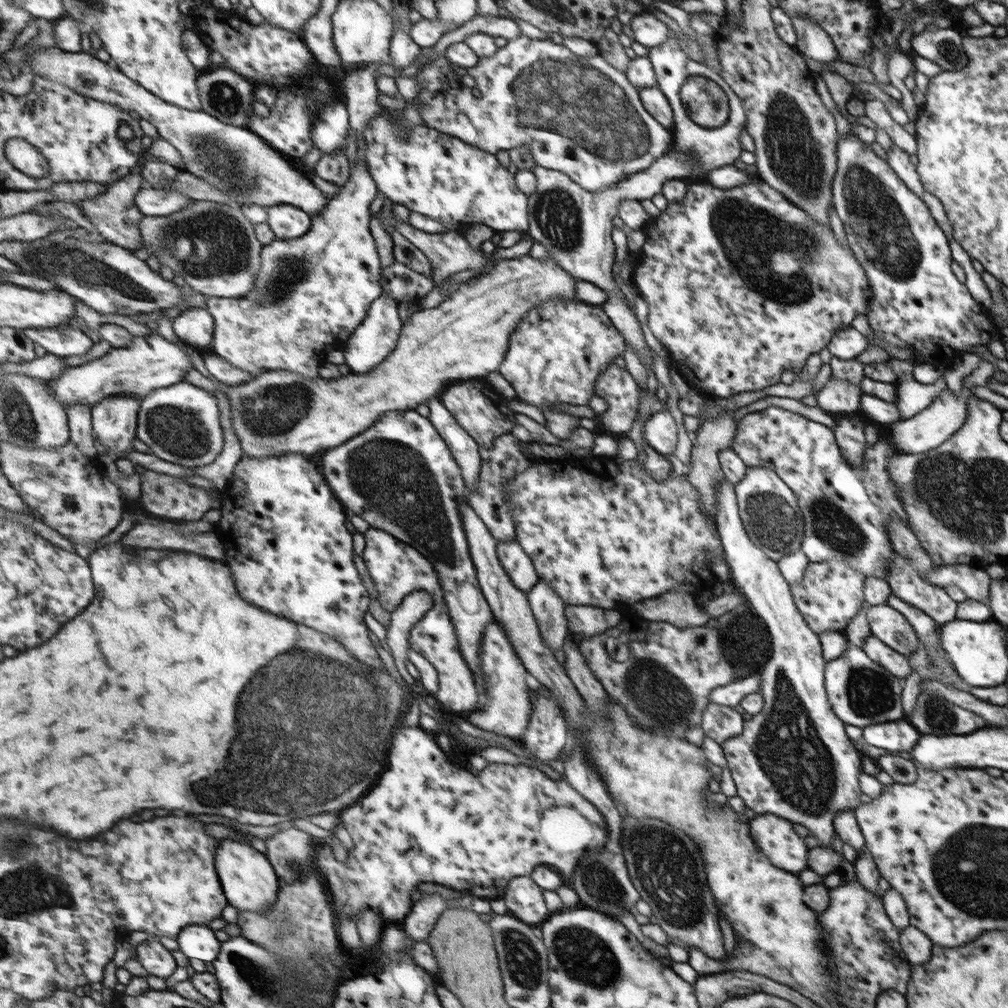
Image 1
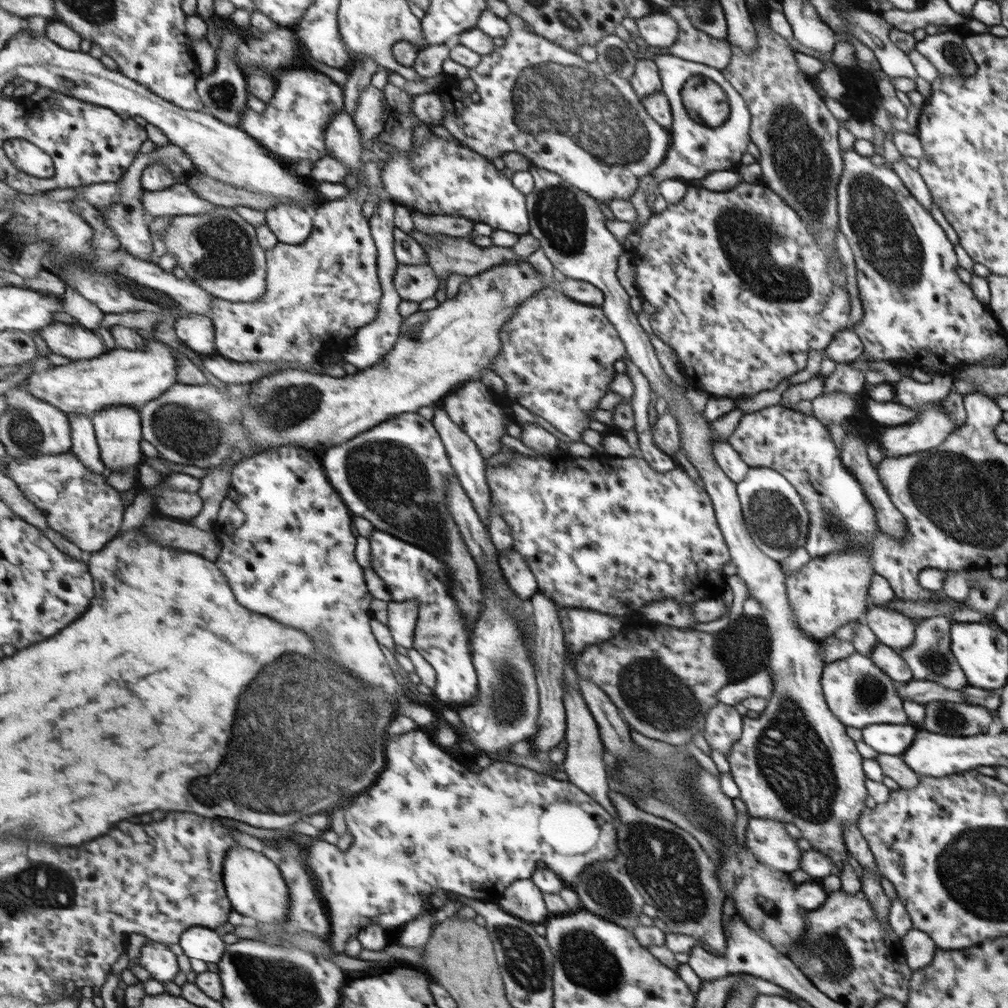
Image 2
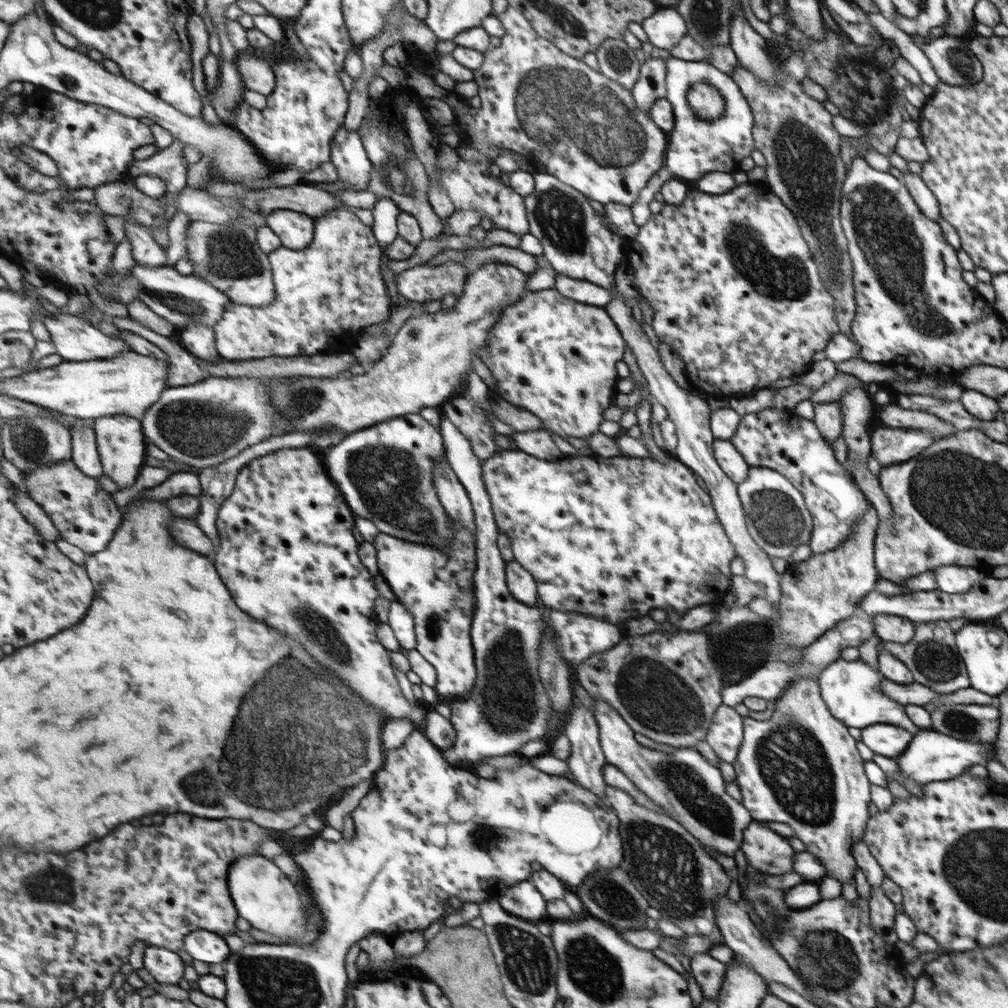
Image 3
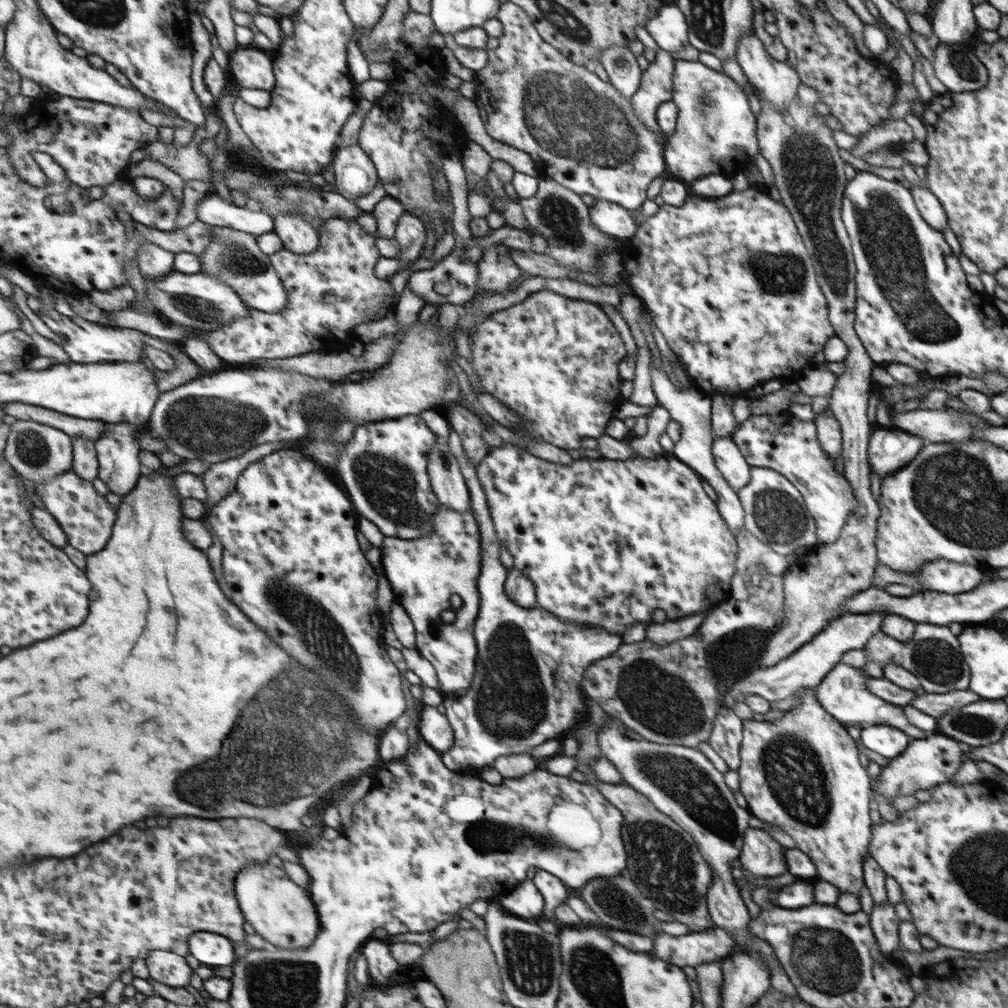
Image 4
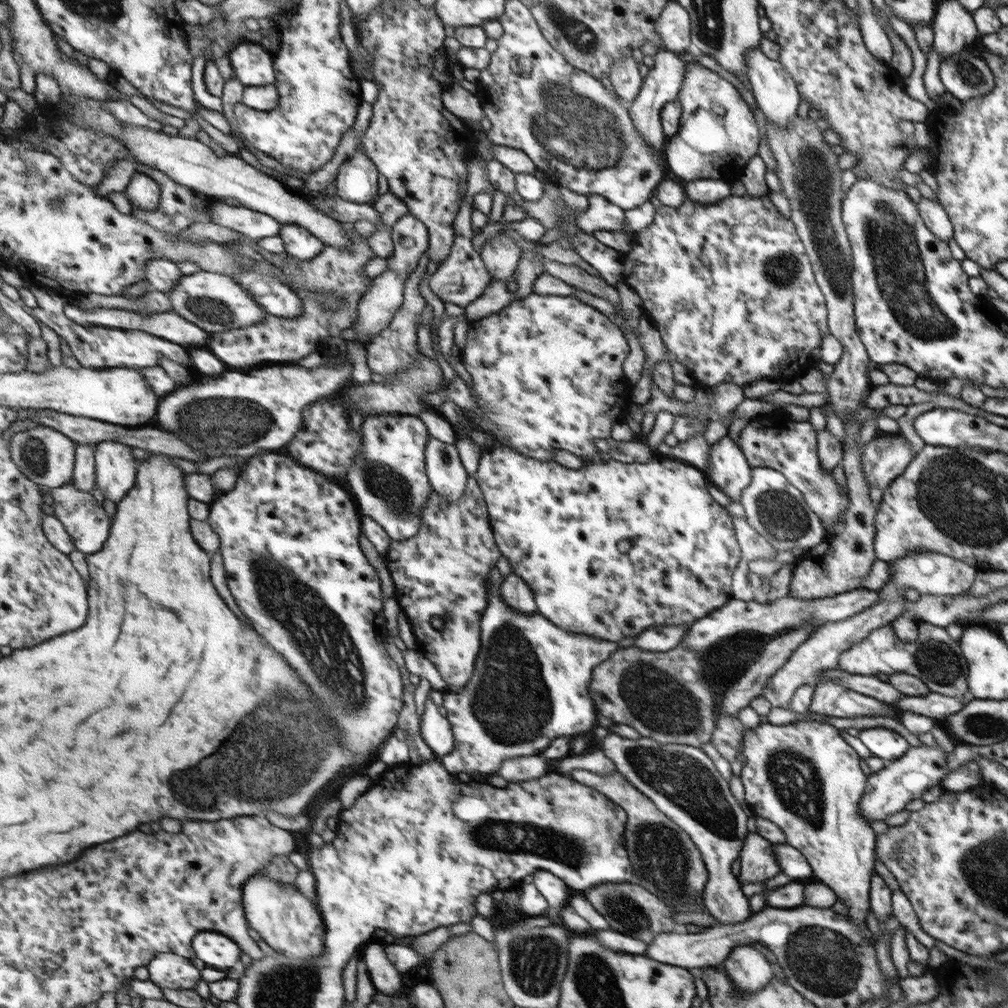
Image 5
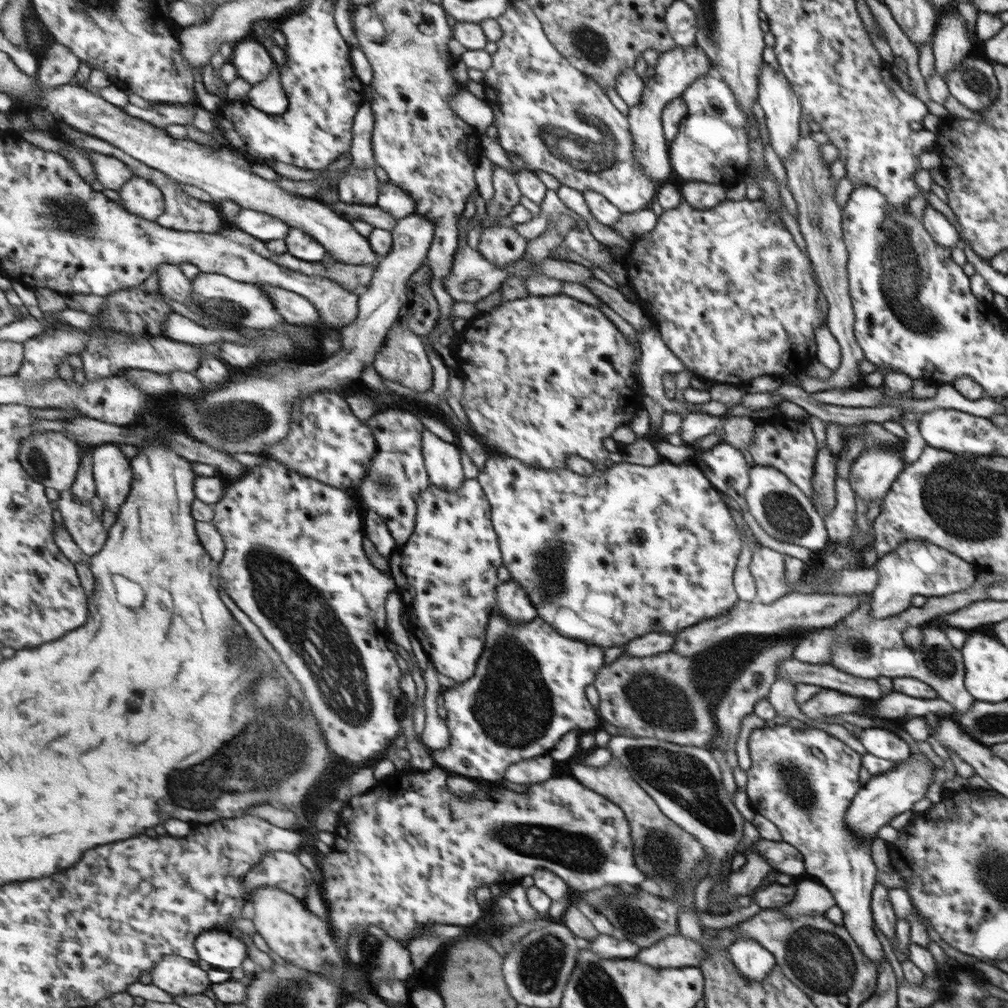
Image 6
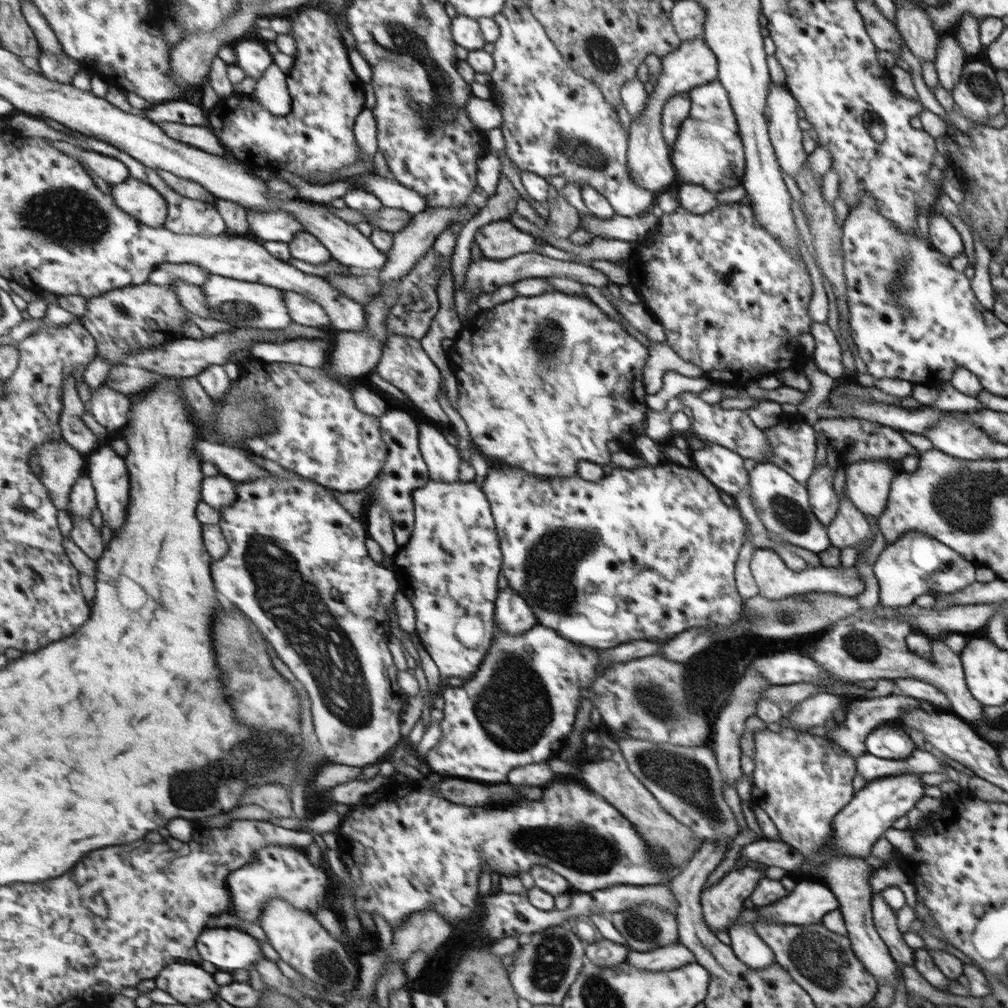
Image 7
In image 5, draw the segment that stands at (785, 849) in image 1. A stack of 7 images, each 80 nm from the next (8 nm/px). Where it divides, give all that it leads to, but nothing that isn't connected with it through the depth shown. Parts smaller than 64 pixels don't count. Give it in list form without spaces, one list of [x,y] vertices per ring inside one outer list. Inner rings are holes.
[[[755,831],[747,833],[738,854],[740,871],[736,877],[741,886],[744,882],[760,886],[767,878],[779,872],[772,855],[772,844]]]

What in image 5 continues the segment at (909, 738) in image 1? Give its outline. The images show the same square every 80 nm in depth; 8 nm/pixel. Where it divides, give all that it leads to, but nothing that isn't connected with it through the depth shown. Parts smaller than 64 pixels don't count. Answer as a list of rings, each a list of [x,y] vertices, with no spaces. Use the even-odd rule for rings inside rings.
[[[871,727],[860,730],[857,738],[873,756],[886,761],[899,759],[910,748],[899,734],[885,727]]]

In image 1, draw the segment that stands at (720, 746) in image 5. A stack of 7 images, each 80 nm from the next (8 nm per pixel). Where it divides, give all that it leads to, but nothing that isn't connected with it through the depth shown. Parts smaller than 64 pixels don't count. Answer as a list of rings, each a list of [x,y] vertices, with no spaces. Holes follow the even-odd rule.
[[[709,703],[699,714],[699,726],[704,737],[721,746],[723,741],[733,739],[741,733],[745,716],[739,715],[734,709],[719,704]]]

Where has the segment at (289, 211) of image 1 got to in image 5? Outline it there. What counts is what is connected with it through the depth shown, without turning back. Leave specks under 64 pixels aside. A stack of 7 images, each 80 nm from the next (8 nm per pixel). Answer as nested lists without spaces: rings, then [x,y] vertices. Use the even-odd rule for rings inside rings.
[[[299,224],[282,225],[280,236],[286,247],[285,252],[299,261],[313,261],[326,246],[321,239]]]

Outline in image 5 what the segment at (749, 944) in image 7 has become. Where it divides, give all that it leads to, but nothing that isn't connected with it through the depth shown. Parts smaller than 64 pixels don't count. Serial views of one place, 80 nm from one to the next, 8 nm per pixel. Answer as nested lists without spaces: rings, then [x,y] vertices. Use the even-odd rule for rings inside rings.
[[[751,945],[733,947],[723,962],[723,968],[731,984],[742,993],[763,988],[774,976],[769,960]]]

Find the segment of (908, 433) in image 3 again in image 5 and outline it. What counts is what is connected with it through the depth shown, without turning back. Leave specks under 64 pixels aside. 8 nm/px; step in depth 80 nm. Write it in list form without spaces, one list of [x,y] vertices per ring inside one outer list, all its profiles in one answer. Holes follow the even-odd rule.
[[[900,433],[878,434],[863,445],[860,454],[861,472],[869,486],[886,490],[893,480],[904,472],[904,468],[915,456]]]

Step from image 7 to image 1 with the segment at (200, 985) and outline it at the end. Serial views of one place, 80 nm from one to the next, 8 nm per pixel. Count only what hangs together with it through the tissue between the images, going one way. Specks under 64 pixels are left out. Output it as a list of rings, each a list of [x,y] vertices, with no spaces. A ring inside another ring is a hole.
[[[149,937],[135,949],[135,958],[150,974],[166,980],[177,970],[177,962],[171,950],[167,950],[156,938]]]

